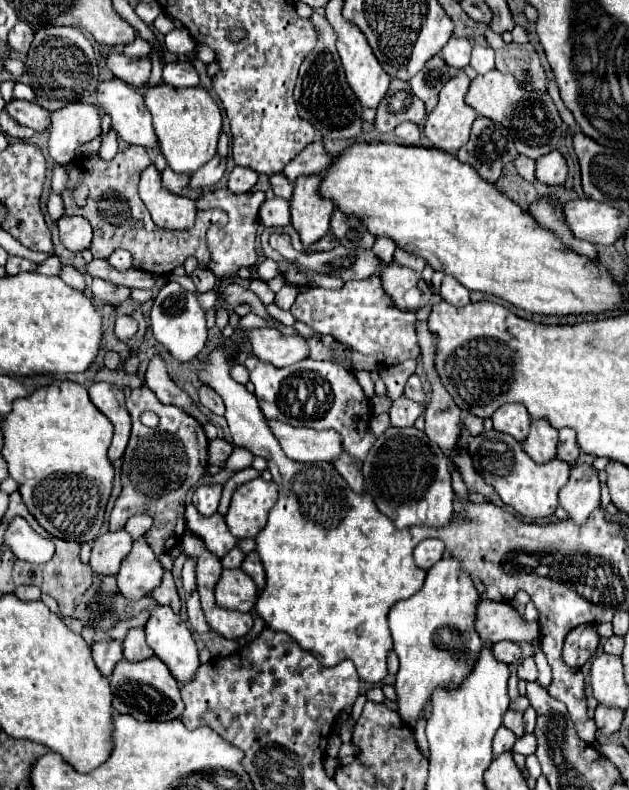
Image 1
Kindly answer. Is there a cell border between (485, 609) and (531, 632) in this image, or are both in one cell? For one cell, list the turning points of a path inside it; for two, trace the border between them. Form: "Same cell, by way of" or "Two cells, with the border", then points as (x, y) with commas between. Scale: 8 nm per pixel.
Same cell, by way of (496, 621)

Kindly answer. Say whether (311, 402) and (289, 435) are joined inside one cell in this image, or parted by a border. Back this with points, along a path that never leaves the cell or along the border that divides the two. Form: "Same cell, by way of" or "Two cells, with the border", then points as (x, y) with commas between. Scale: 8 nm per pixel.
Two cells, with the border (267, 419), (285, 422), (285, 424), (291, 426), (312, 428), (318, 431), (335, 430), (342, 438), (344, 451)

